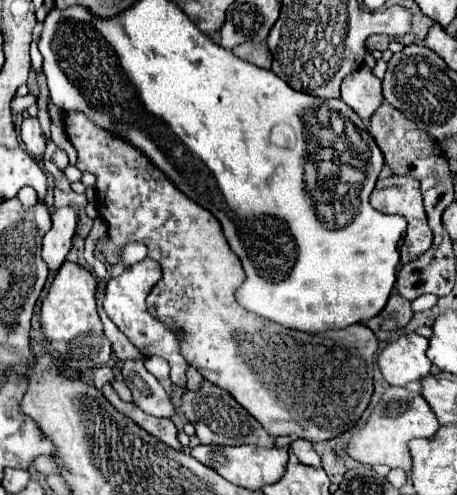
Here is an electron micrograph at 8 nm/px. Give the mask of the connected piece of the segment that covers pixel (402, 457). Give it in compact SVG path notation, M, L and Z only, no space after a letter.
M389 387L381 397L379 405L371 413L363 431L357 431L349 441L349 455L367 465L389 465L401 467L407 473L411 471L411 453L409 441L413 437L433 437L439 429L439 421L431 411L429 403L423 399L421 393L413 393L401 387Z

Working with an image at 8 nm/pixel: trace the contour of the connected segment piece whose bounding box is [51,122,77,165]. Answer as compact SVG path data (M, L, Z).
M52 122L51 135L53 135L53 141L57 143L57 147L61 147L61 149L69 155L69 163L71 163L71 165L75 165L75 161L77 161L77 151L75 151L75 147L71 145L71 141L67 139L67 135L65 135L63 127L59 127Z

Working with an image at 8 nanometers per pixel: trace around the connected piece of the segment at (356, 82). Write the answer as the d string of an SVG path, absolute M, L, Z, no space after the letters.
M361 67L341 83L341 99L363 119L369 121L377 107L383 103L381 81L369 67Z

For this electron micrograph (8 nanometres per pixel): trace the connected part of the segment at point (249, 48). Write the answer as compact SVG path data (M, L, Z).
M243 43L243 45L235 47L233 53L239 59L249 61L261 69L271 69L271 53L267 49L267 43Z

